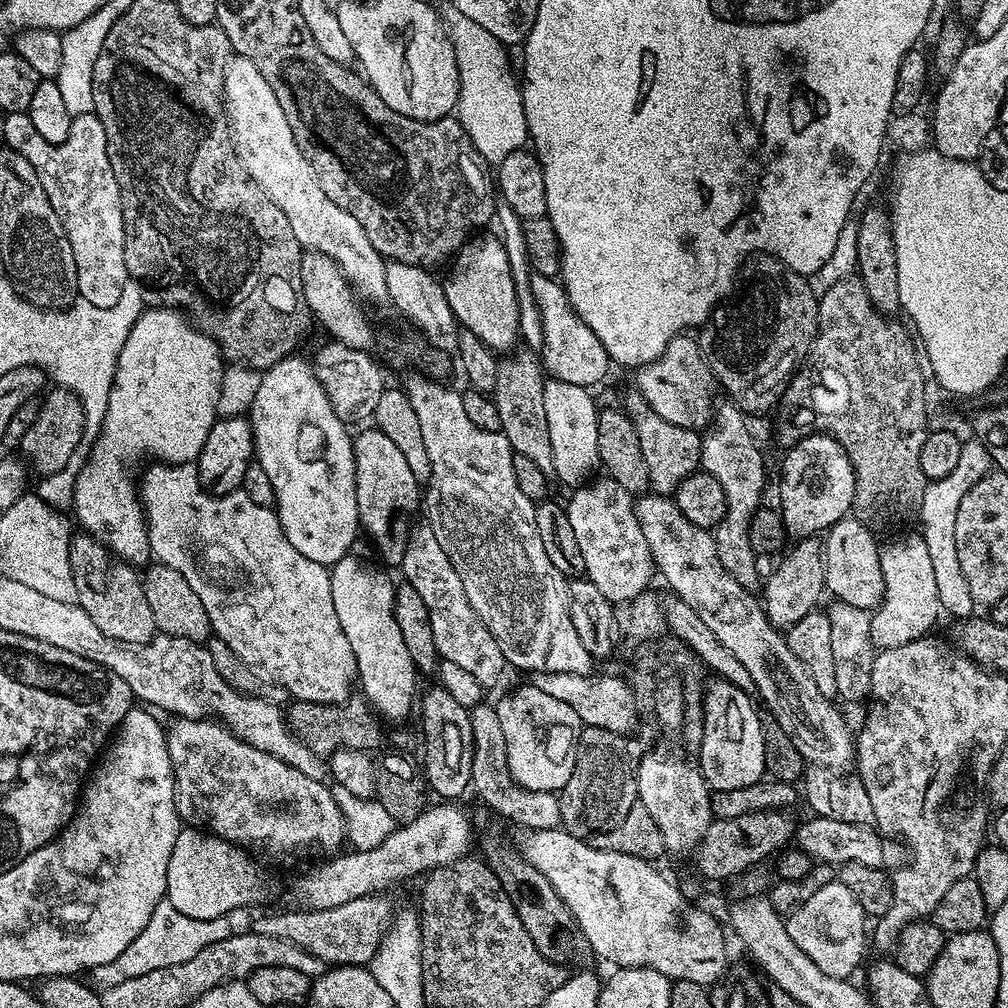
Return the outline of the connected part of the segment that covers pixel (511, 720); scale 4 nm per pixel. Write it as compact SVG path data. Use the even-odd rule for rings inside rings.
M533 686L514 689L509 696L501 698L500 704L497 703L495 709L506 736L506 758L508 759L509 774L516 784L526 791L559 793L574 770L578 733L582 728L578 714L566 702L558 701L553 695L544 694L542 690Z

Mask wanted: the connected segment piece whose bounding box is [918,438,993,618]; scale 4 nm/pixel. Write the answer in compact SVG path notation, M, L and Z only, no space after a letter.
M964 440L962 454L951 474L926 484L918 515L918 532L924 537L930 552L935 585L938 588L938 602L945 613L949 612L950 615L956 616L955 618L971 617L972 611L977 607L970 594L970 586L966 586L966 574L962 574L962 566L958 566L958 546L954 542L954 522L958 522L958 506L962 506L962 498L966 498L966 494L970 494L973 486L983 476L987 476L993 467L987 444L976 440Z

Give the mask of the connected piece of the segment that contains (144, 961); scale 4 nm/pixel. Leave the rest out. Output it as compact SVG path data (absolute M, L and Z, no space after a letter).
M162 902L150 916L150 922L144 927L142 934L138 934L138 938L134 938L134 942L130 942L130 946L126 946L126 950L122 950L122 954L114 958L114 962L106 962L91 969L90 977L92 976L93 980L91 983L109 988L123 980L150 974L152 970L162 970L178 966L182 962L190 962L190 958L206 950L206 946L214 946L214 942L222 942L227 936L233 935L234 927L232 928L230 921L228 916L219 916L213 920L190 918L174 910L172 904Z

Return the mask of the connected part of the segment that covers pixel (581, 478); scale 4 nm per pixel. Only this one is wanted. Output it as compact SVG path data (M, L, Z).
M549 377L544 381L543 397L545 399L546 422L549 423L550 444L554 451L554 476L562 483L577 488L585 485L594 475L593 472L599 469L600 455L598 454L598 428L597 418L599 416L591 391L584 386Z

